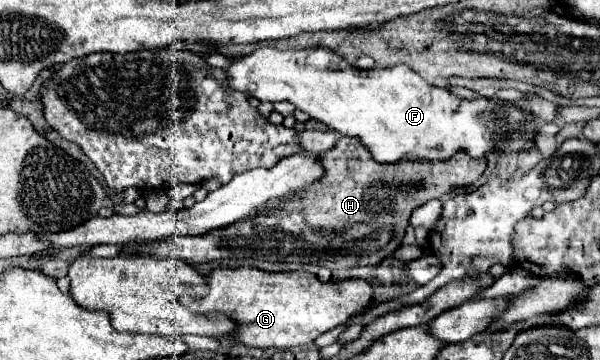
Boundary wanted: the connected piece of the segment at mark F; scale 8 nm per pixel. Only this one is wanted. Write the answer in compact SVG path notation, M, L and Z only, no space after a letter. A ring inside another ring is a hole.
M260 47L250 55L230 59L230 69L226 69L226 83L252 95L260 101L290 101L296 109L308 113L312 119L322 121L326 127L340 131L348 137L358 137L370 149L372 157L380 163L394 163L400 159L448 159L458 149L468 151L472 157L482 157L488 151L524 151L530 147L528 139L534 137L534 121L528 121L516 107L500 107L492 99L466 101L452 95L446 89L428 85L418 73L406 65L396 65L392 69L358 69L352 67L344 57L328 47L312 47L304 51L278 51L270 47Z

